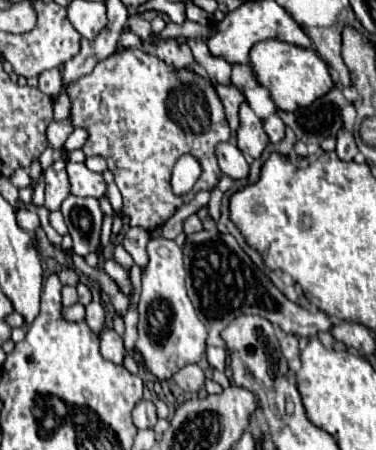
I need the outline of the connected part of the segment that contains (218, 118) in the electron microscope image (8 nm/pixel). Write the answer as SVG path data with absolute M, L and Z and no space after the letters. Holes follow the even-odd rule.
M125 49L113 57L107 57L91 75L85 75L67 91L71 99L71 121L75 127L87 131L87 141L83 153L87 157L99 155L107 161L109 171L115 175L115 183L123 195L121 215L129 219L131 227L143 227L153 231L161 227L181 205L189 203L197 191L211 189L221 179L221 169L217 165L215 147L221 141L229 141L231 129L225 119L223 103L217 97L217 91L207 85L207 81L193 71L171 71L159 57L143 49ZM181 155L193 155L201 165L201 177L193 189L185 195L175 195L171 189L171 169Z

